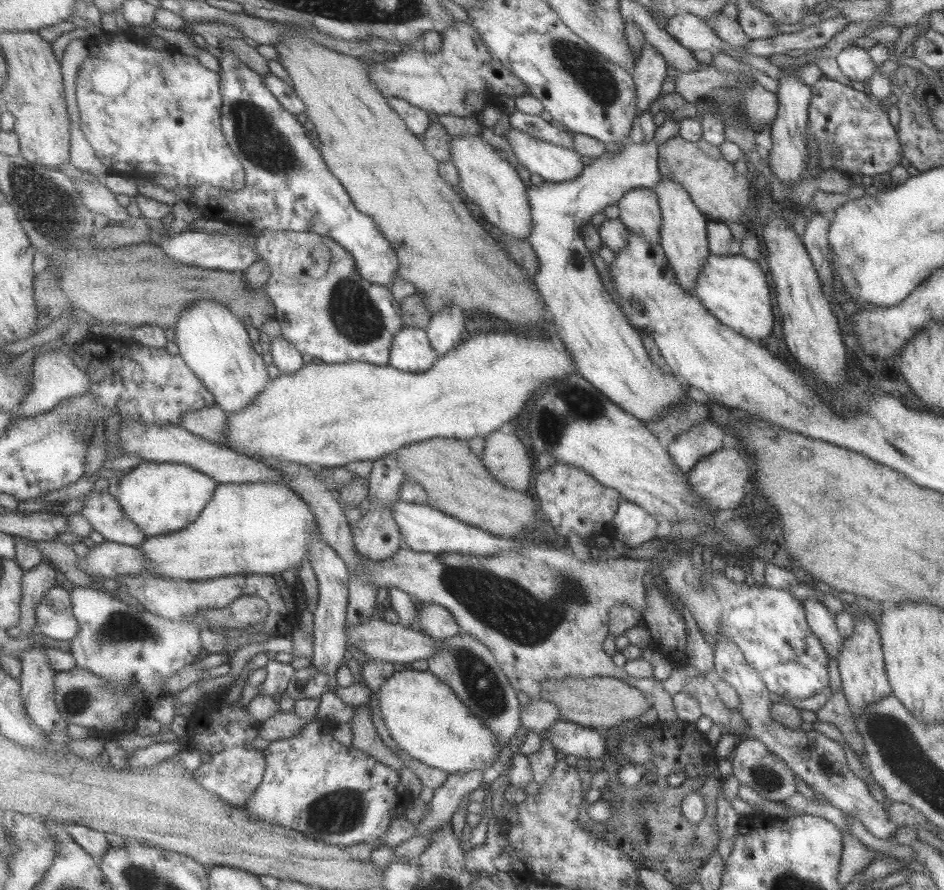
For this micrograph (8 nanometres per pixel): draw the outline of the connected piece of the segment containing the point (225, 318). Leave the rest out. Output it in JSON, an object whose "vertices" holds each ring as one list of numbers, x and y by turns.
{"vertices":[[204,298,186,308,179,318,179,325,174,328,181,356,215,396,216,404,228,413,249,408,273,383,268,365,253,348,253,340,249,338,246,327,229,306]]}

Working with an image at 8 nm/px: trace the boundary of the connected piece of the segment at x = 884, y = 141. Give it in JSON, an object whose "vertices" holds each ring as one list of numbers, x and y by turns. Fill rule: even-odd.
{"vertices":[[821,75,813,84,811,103,808,106,807,136,817,140,820,150,821,171,828,168,851,174,860,172,862,175,873,177,876,174,890,172,901,163,902,148,895,130,889,124,887,110,881,101,870,93,857,91,835,80],[825,143,833,143,841,151,839,159,831,157]]}

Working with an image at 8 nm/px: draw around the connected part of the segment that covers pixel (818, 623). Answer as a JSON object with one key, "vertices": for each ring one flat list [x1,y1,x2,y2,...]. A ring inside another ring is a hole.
{"vertices":[[814,595,807,596,802,604,811,632,819,639,826,655,837,659,843,638,835,626,834,614,829,612]]}

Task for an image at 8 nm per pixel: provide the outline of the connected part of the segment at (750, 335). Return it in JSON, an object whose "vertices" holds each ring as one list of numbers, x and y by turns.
{"vertices":[[710,254,701,267,694,286,694,296,719,323,749,341,763,342,771,334,773,314,767,278,756,261,741,254]]}

